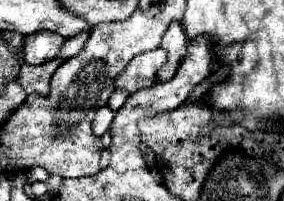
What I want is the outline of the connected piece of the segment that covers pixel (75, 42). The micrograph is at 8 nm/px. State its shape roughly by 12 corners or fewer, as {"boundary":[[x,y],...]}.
{"boundary":[[88,34],[66,38],[56,58],[76,56],[88,40]]}

